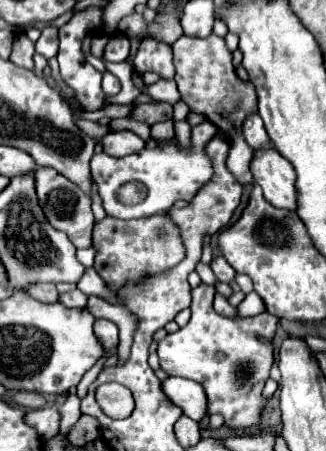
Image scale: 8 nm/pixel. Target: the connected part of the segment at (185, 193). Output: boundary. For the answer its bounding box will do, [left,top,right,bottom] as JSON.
[90,122,216,220]

